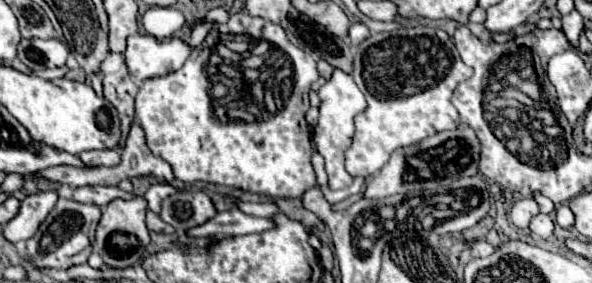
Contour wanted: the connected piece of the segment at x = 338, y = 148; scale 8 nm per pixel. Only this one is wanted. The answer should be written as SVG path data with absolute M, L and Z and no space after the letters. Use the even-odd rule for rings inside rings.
M336 69L332 79L326 81L326 85L320 87L318 91L320 97L320 117L316 127L312 129L312 141L316 145L316 151L324 157L326 161L326 173L328 173L328 187L330 189L342 189L352 183L352 175L344 167L344 151L350 147L352 141L352 131L354 131L354 117L362 113L368 103L354 83L352 75Z

